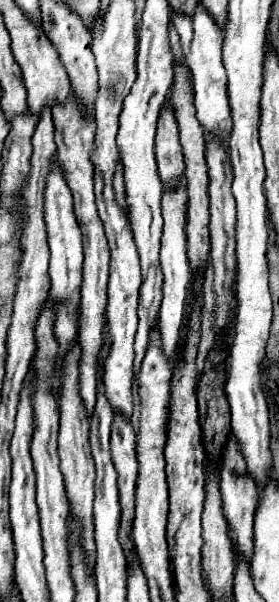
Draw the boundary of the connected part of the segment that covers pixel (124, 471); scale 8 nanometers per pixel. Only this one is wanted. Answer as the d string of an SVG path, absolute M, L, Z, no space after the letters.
M114 414L110 452L112 452L116 472L118 472L118 490L120 490L120 506L122 506L120 542L126 550L126 556L130 556L130 548L132 548L130 530L132 530L132 518L134 518L134 488L138 480L134 440L136 440L136 434L132 430L132 424L126 420L126 416Z

